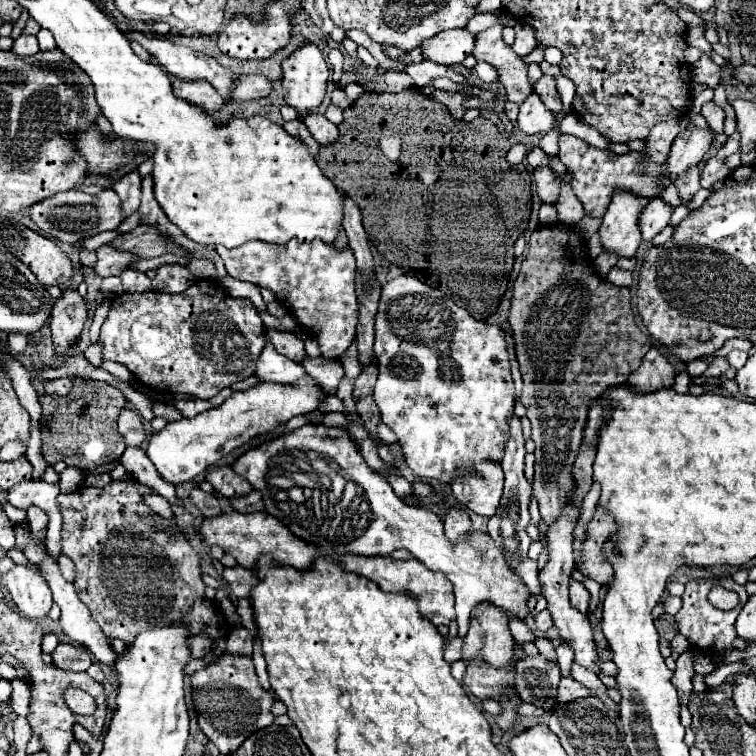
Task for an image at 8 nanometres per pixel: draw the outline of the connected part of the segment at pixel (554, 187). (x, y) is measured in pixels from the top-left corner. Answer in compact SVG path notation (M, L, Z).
M546 166L534 168L534 182L538 186L538 194L542 198L542 202L556 202L560 196L560 186L562 180Z

